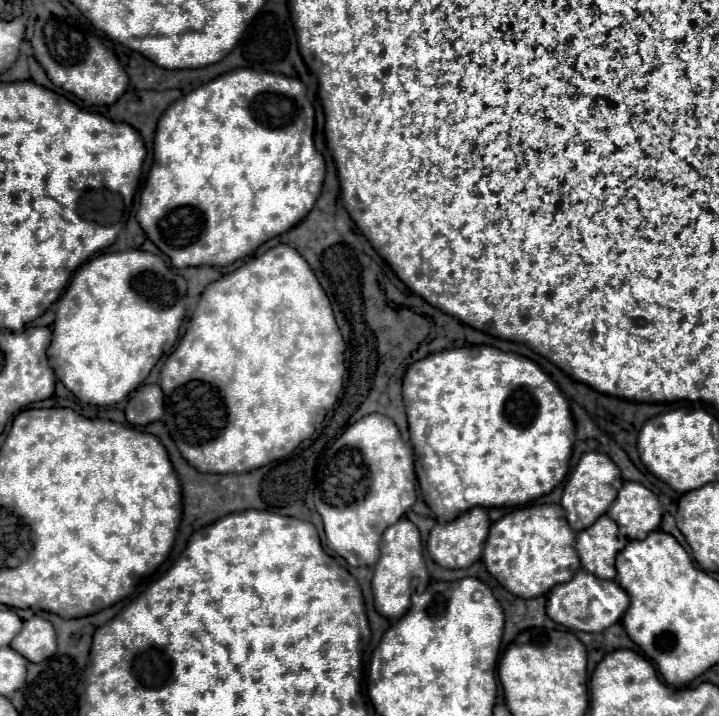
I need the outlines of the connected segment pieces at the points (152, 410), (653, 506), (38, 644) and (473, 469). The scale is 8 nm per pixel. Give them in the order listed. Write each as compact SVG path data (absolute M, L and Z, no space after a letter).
M145 384L129 398L125 408L131 426L147 426L163 416L163 392L159 384Z
M623 482L623 488L607 514L617 522L623 536L631 540L645 540L649 532L659 528L663 506L643 484Z
M41 616L25 620L21 632L11 640L11 648L29 662L43 662L51 658L57 648L53 624Z
M465 346L435 352L407 369L403 400L411 446L417 456L414 462L417 480L424 501L441 522L451 522L475 506L523 506L549 494L569 470L575 442L569 402L551 376L521 354L501 352L493 346Z

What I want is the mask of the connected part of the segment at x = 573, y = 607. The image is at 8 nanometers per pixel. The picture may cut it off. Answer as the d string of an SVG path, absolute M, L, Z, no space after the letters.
M579 570L573 580L553 586L547 596L547 616L569 630L603 632L611 624L619 622L627 608L629 596L615 580L601 580L585 570Z

